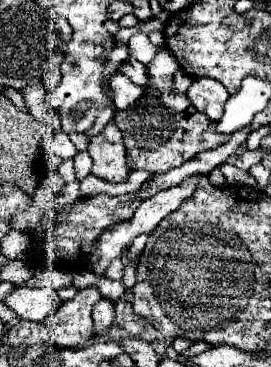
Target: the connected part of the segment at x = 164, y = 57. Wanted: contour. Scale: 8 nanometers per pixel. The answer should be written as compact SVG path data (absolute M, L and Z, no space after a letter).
M166 48L158 50L158 54L150 64L146 64L146 68L150 76L150 88L162 88L162 96L146 92L138 102L128 106L126 110L116 110L114 114L114 122L124 134L126 164L130 170L146 170L152 176L160 176L170 168L192 160L196 154L214 150L216 146L230 140L228 134L216 132L216 122L206 118L206 114L194 110L186 94L172 92L172 80L180 66L178 62L174 62L174 56Z

